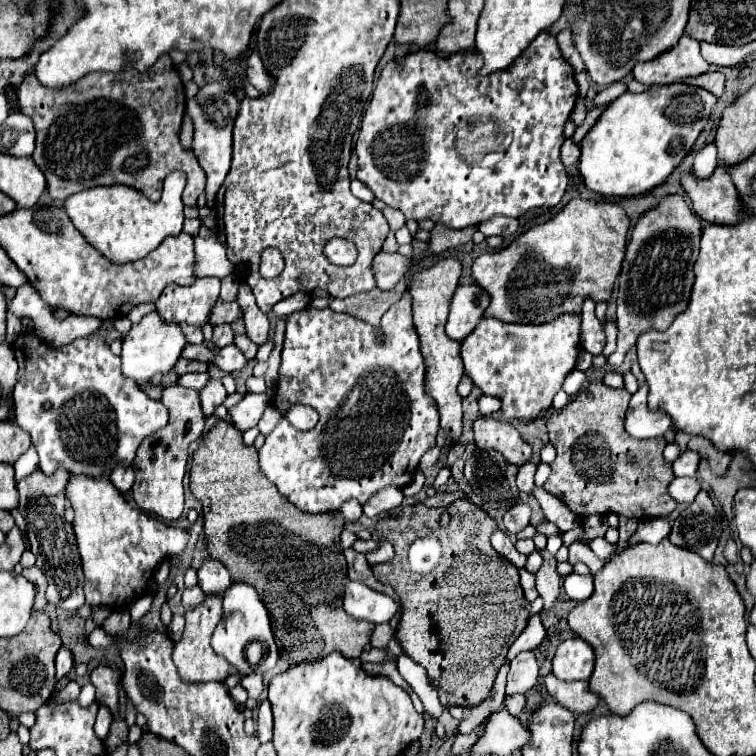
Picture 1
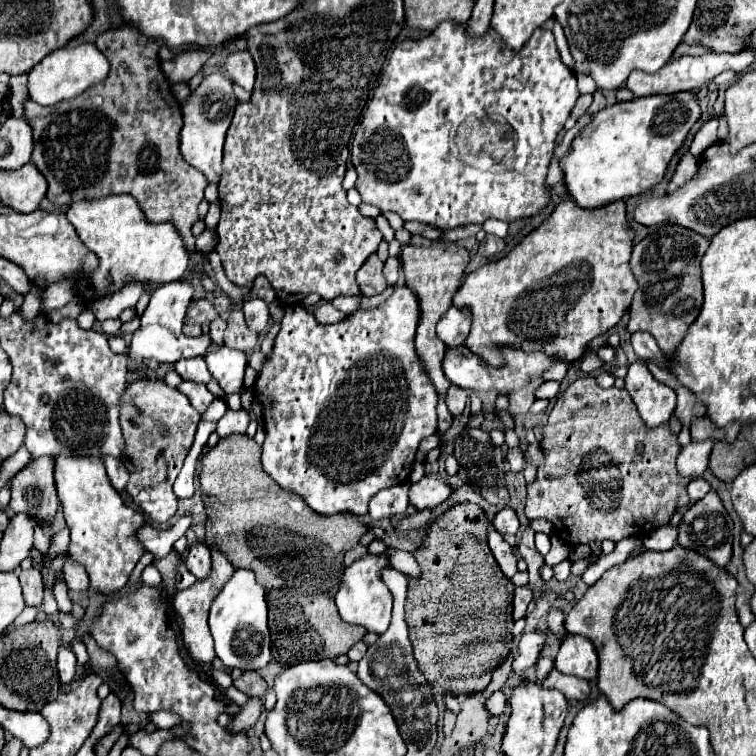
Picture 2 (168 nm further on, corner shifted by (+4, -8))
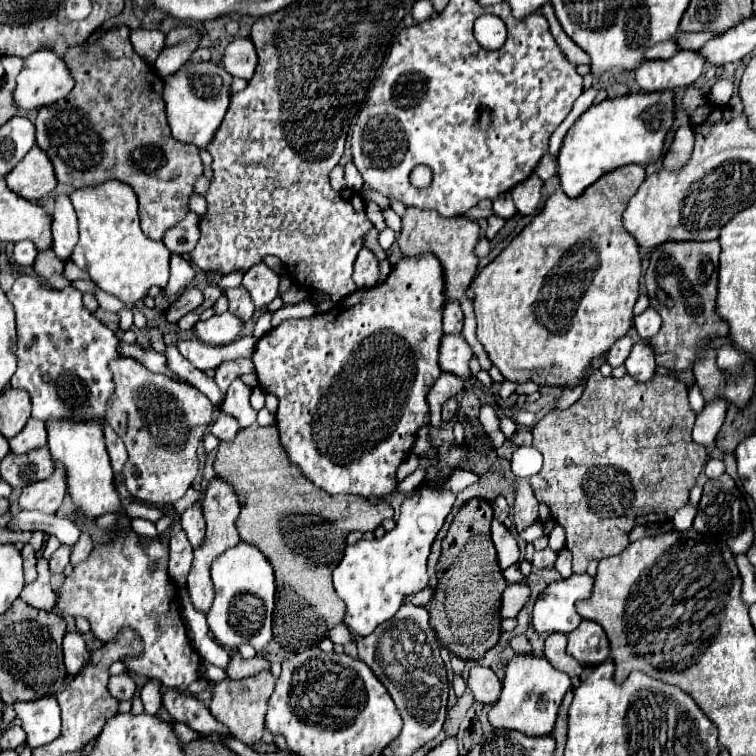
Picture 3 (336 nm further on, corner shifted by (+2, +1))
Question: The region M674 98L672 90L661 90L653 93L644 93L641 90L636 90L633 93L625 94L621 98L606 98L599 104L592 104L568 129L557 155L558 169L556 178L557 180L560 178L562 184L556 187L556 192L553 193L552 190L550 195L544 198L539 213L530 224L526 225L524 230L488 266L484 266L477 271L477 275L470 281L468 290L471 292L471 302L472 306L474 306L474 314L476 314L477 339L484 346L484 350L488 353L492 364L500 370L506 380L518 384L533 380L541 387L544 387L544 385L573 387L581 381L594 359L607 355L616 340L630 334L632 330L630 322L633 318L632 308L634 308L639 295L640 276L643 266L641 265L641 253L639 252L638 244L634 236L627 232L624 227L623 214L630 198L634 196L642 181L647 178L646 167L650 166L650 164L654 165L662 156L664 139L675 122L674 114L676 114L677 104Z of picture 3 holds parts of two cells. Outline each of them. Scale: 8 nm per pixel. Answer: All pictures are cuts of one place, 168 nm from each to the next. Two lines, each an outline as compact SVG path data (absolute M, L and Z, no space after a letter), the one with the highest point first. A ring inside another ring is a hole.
M636 90L621 98L606 98L599 104L592 104L568 129L562 142L557 155L556 178L562 182L559 188L569 198L576 198L609 172L629 164L654 165L662 156L664 139L675 122L677 104L674 98L672 90L653 93Z
M629 164L622 167L622 169L609 172L609 175L602 176L601 179L597 180L597 183L590 185L582 195L576 198L569 198L561 188L556 187L556 192L553 193L552 190L550 195L544 198L539 213L530 224L526 225L524 230L488 266L484 266L477 271L477 275L470 281L468 290L471 292L471 302L472 306L474 306L474 314L476 314L477 339L484 346L484 350L488 353L492 364L500 370L506 380L518 384L533 380L541 387L544 387L544 385L573 387L581 381L594 359L607 355L616 340L630 334L632 330L630 322L633 318L632 308L634 308L639 295L640 276L643 266L641 265L641 253L639 252L638 244L634 236L627 232L624 227L623 214L630 198L634 196L642 181L646 178L646 167Z

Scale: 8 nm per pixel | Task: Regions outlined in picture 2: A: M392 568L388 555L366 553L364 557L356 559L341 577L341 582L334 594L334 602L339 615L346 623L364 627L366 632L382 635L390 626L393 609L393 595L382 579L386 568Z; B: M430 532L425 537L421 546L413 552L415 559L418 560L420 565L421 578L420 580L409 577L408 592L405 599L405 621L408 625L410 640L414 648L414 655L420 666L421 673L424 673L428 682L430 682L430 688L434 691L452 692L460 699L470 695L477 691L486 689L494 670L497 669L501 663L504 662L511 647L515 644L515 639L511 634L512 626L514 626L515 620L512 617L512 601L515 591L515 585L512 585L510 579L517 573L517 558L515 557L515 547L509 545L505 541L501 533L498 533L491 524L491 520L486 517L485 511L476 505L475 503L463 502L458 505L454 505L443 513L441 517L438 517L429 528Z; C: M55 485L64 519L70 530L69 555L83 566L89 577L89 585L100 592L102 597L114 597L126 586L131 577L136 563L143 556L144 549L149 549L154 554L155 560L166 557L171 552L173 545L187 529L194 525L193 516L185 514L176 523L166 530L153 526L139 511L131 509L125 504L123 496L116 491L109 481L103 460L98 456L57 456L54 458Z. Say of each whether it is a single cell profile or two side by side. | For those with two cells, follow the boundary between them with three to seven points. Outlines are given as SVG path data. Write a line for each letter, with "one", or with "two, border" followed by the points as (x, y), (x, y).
A: one
B: two, border (490, 523), (486, 531), (487, 545), (495, 562), (509, 579)
C: two, border (148, 521), (135, 533), (135, 538), (144, 548)

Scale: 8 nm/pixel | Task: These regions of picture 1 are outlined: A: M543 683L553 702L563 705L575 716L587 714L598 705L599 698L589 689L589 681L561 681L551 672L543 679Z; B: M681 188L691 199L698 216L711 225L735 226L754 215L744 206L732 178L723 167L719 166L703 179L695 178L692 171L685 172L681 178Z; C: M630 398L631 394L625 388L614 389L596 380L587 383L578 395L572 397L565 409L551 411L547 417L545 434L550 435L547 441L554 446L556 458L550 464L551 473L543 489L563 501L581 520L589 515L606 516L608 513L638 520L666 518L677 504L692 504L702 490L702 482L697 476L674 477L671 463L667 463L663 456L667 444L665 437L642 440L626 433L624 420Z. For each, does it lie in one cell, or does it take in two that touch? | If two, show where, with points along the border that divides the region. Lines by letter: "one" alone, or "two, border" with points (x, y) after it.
A: one
B: one
C: two, border (675, 478), (667, 485), (666, 489), (667, 493), (677, 503)

